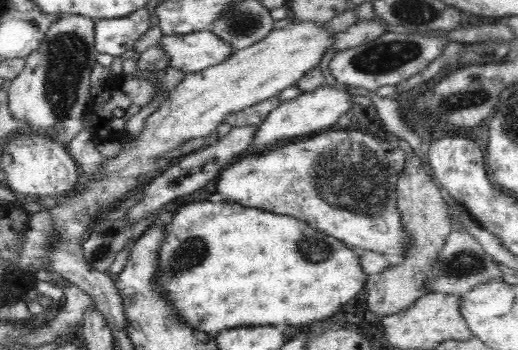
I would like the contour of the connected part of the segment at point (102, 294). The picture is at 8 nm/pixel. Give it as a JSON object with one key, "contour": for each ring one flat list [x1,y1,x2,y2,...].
{"contour":[[295,20,285,28,272,29,268,37,258,41,251,47,237,50,219,65,214,65,200,72,188,73,184,77,184,81,167,95,168,99,146,119,139,136,132,138,125,134,120,138,122,142,120,152,114,157,104,157,103,166,99,169,100,175,96,173,93,173,92,177,91,175,86,175,86,183,76,185,74,191,67,193,64,198,60,198,50,204,48,210,54,221,55,229,57,229,54,230,54,235,57,235,59,240,56,243,56,247,48,250,43,257,44,267,46,267,47,271,55,271,58,275,65,277,69,283,77,285,82,291,90,294,94,298,97,310,106,318,106,322,108,322,108,326,110,326,112,331,126,331,128,319,126,319,124,313,122,296,119,294,111,275,107,272,93,270,89,266,83,256,83,246,80,245,82,235,96,223,99,212,102,213,103,209,106,212,110,205,114,205,116,201,120,201,120,199,124,199,128,195,130,189,126,185,126,181,129,179,137,180,139,177,146,175,146,173,150,173,150,171,156,171,158,161,164,157,164,153,170,153,174,149,184,147,192,139,206,137,205,139,209,140,210,133,216,131,224,123,225,118,231,114,247,109,249,106,257,105,262,101,267,101,271,97,279,95,286,87,297,84,310,69,320,65,327,49,334,49,334,39,336,39,336,34,326,32,322,23]]}

